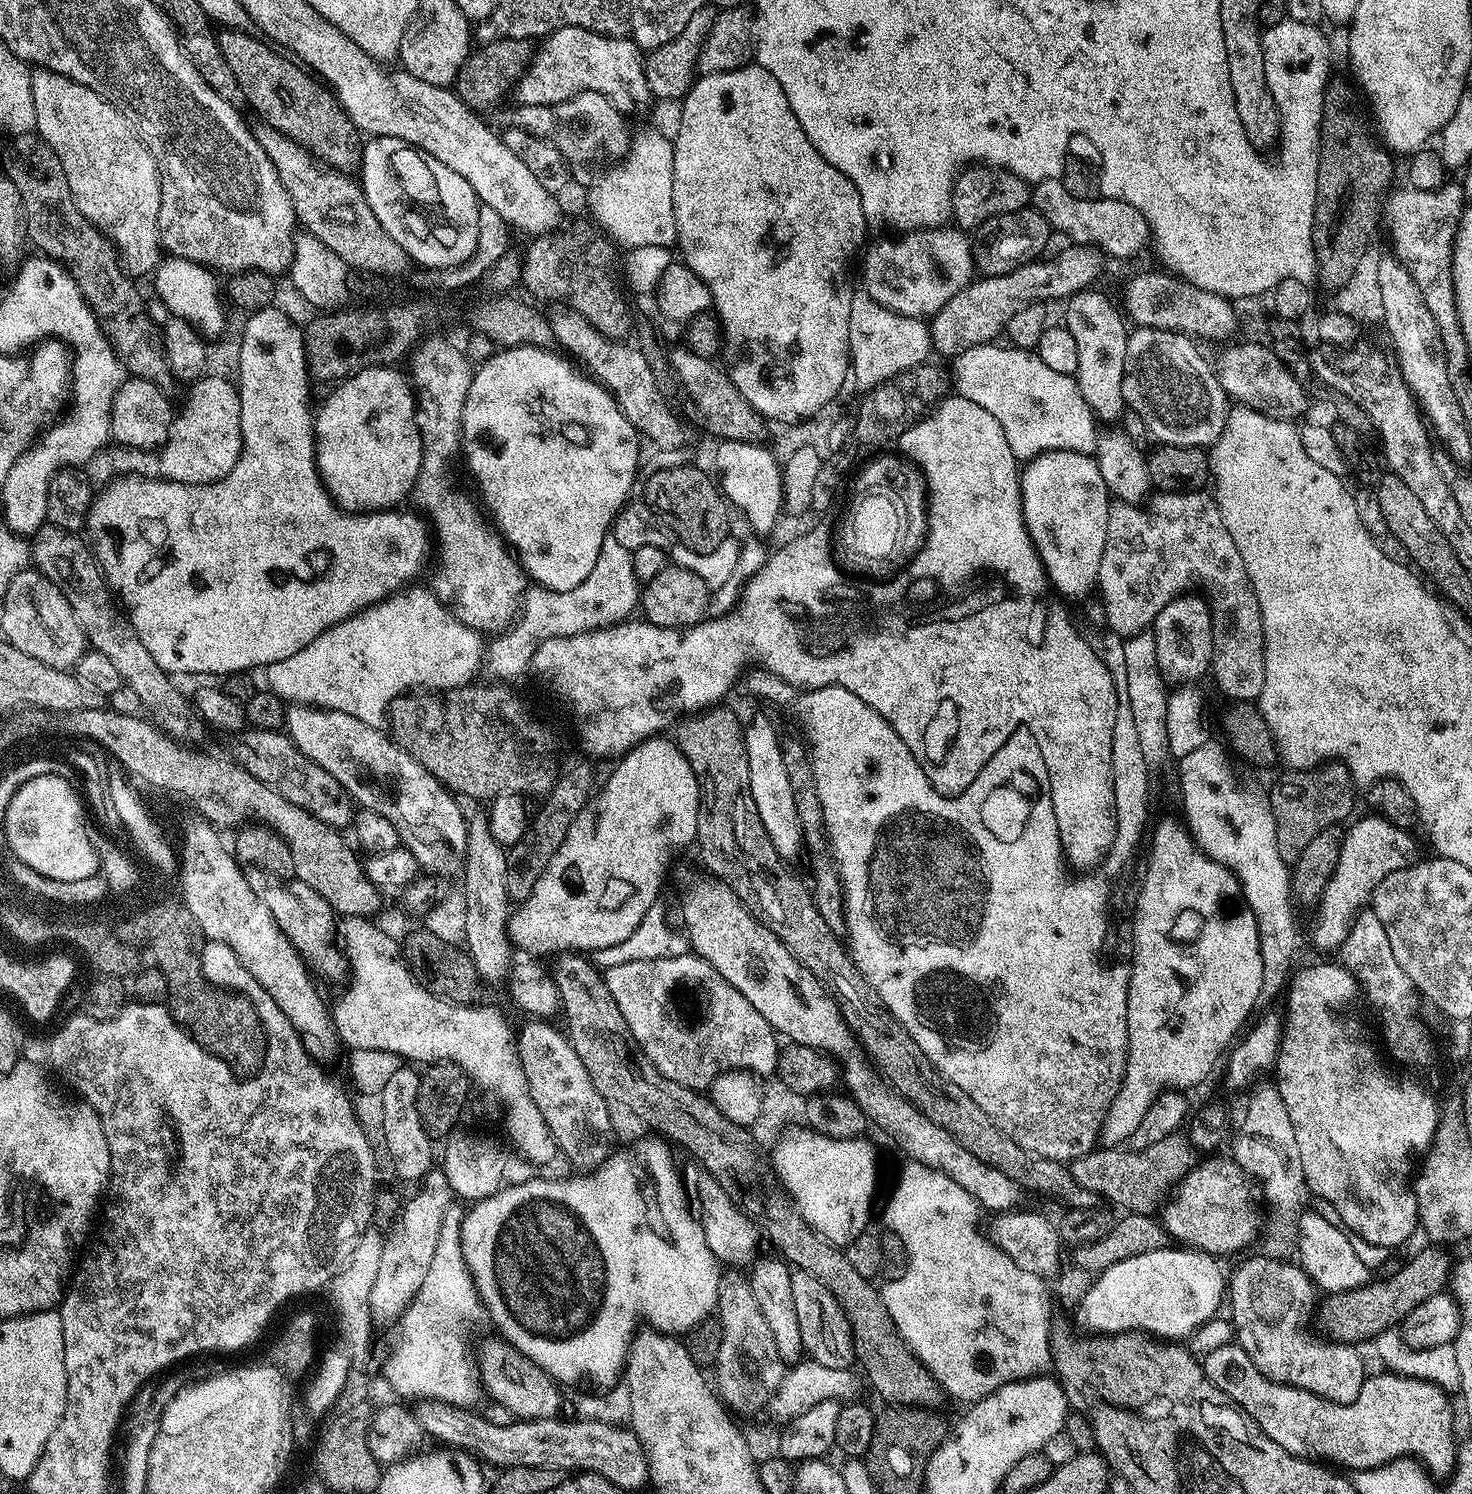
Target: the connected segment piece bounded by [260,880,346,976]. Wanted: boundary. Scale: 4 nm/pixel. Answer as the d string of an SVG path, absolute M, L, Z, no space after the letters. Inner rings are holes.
M294 880L288 887L272 888L260 892L260 900L270 910L274 922L286 934L288 941L296 947L298 954L313 973L325 972L328 976L345 975L346 956L338 947L338 916L327 904L322 894Z

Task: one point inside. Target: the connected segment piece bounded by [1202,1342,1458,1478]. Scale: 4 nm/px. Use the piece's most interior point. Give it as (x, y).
(1394, 1417)

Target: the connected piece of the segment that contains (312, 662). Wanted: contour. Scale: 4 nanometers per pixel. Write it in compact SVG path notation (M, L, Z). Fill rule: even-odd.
M427 587L407 589L408 596L404 594L391 594L384 596L383 599L364 607L360 612L355 612L352 616L347 616L342 622L338 622L333 628L326 629L322 634L318 634L318 638L314 638L314 642L310 642L310 646L306 646L302 650L298 650L298 654L290 654L290 658L282 658L282 662L274 662L267 665L268 672L267 687L276 696L279 696L284 702L292 706L311 706L313 708L322 708L329 712L341 712L342 714L350 714L354 718L358 718L362 722L366 722L370 726L380 728L389 715L388 707L393 707L394 702L399 701L400 697L405 695L409 690L420 690L423 684L429 684L432 690L459 690L473 683L472 675L481 669L482 657L486 651L485 645L480 645L482 640L481 633L475 632L472 628L467 628L458 617L452 615L447 608L441 604L440 599L432 593Z

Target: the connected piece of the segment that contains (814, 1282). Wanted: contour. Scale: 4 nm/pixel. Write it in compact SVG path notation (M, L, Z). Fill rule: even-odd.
M792 1272L794 1310L798 1314L798 1328L802 1330L804 1351L822 1366L852 1368L857 1354L853 1348L852 1325L840 1308L840 1301L817 1280L814 1274ZM853 1360L853 1362L852 1362Z

